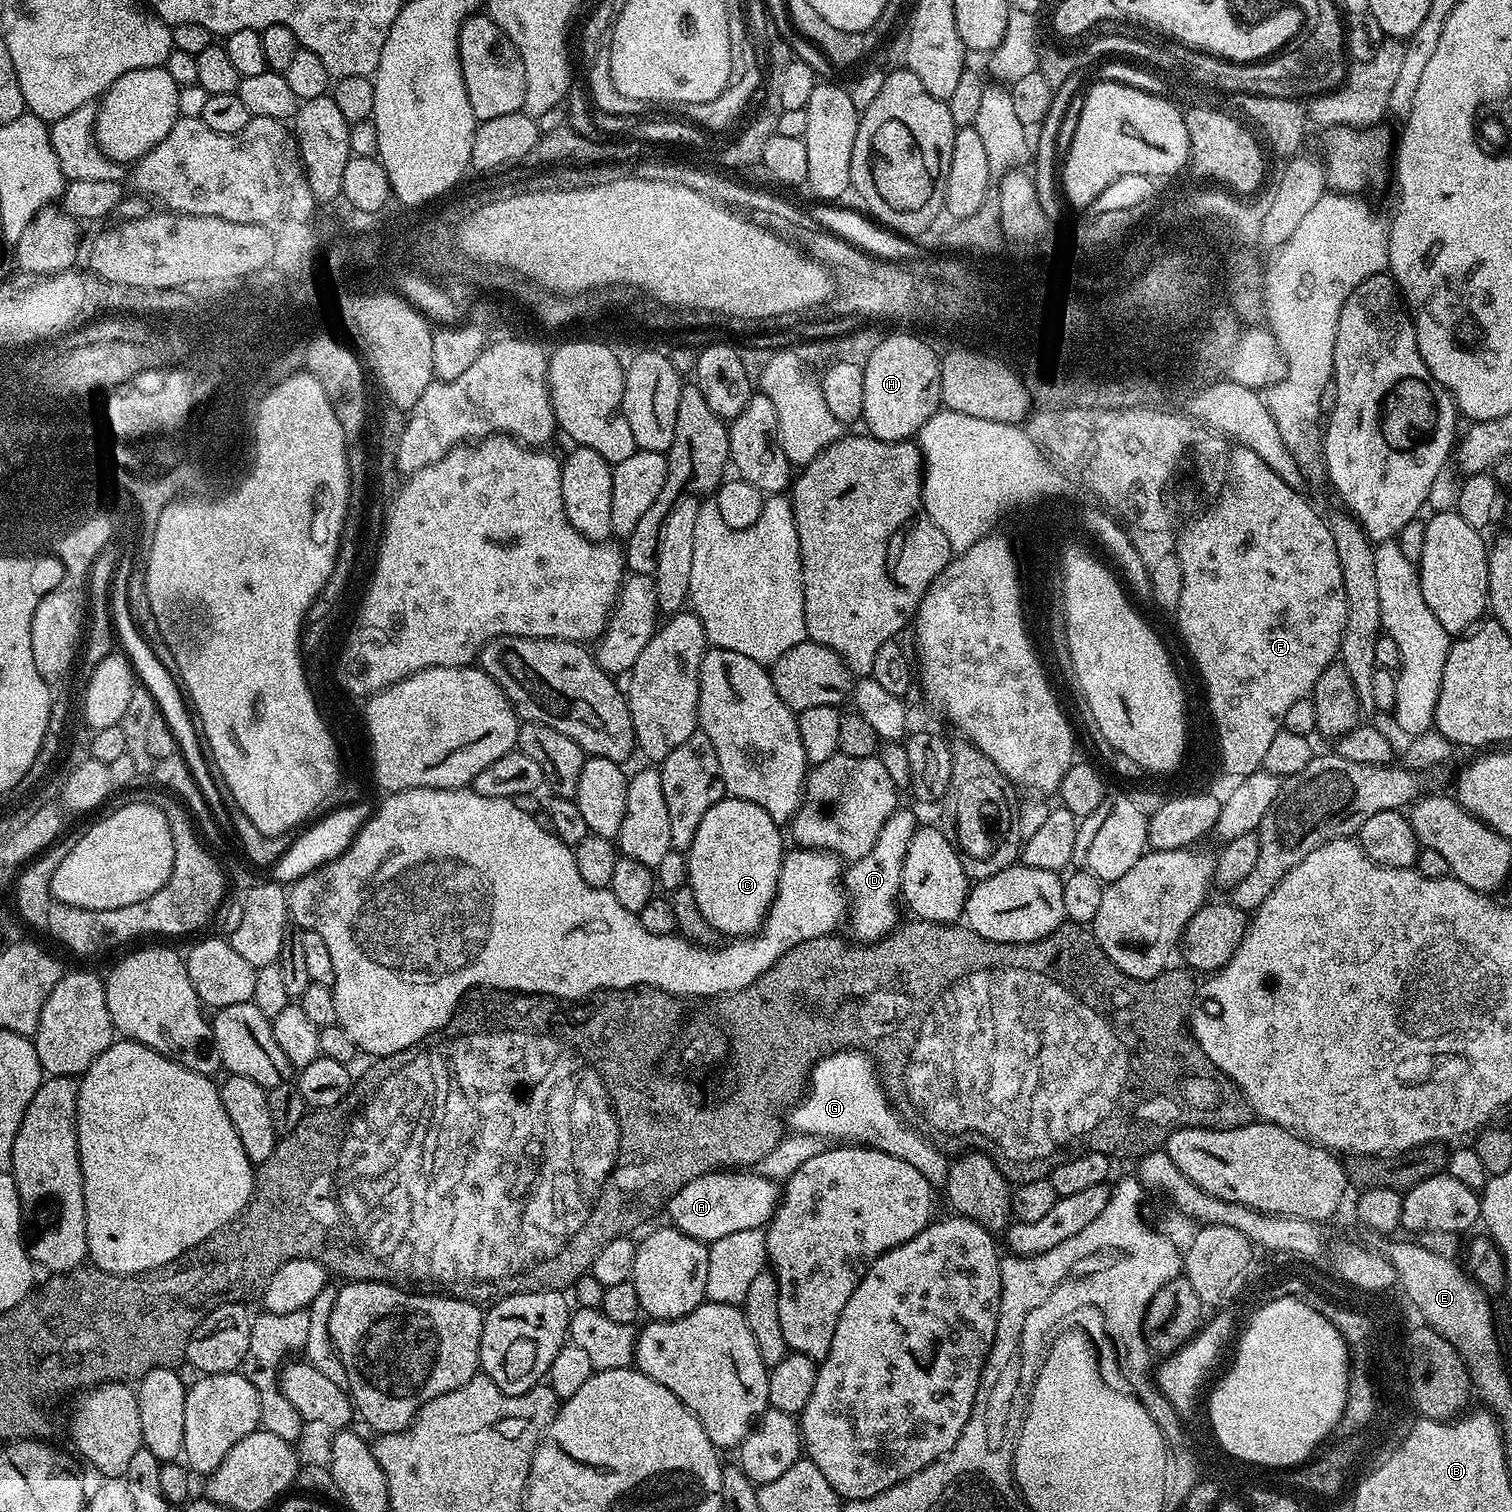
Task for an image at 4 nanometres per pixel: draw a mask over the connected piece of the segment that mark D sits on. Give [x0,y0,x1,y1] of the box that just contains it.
[842,807,918,942]

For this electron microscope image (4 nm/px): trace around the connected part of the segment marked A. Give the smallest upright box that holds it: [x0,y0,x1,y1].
[666,1170,782,1242]

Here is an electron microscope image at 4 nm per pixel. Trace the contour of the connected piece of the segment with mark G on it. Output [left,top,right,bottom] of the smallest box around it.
[787,1050,949,1186]

